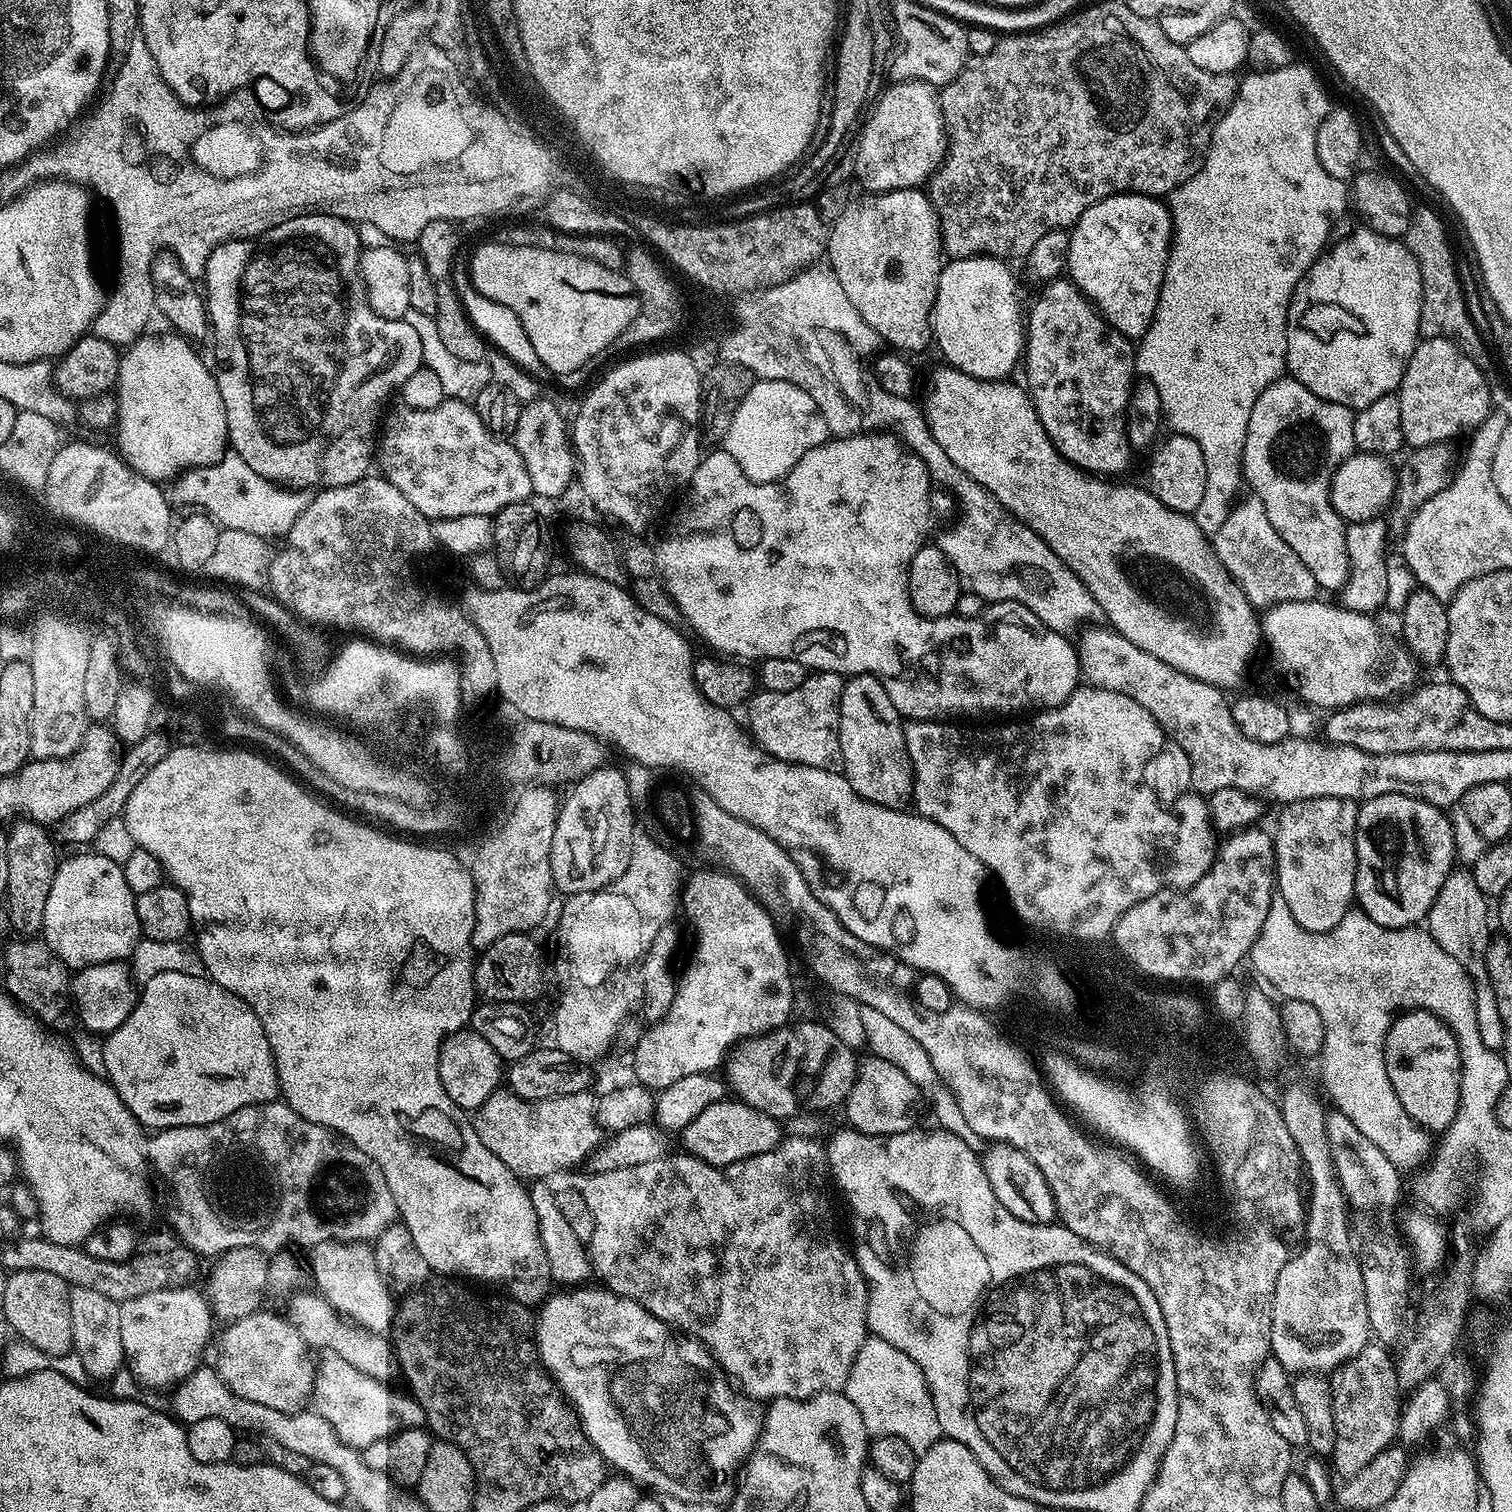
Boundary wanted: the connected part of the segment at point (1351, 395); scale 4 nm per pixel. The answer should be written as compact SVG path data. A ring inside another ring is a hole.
M1360 226L1357 232L1334 244L1316 257L1294 290L1292 305L1288 308L1284 362L1291 379L1302 382L1302 386L1318 394L1318 398L1359 410L1399 389L1406 366L1421 339L1422 278L1418 262L1403 239L1383 236Z

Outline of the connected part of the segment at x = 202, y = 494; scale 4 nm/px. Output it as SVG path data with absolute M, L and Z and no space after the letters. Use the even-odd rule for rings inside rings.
M228 452L214 464L197 465L183 471L177 479L165 485L164 497L170 506L176 508L182 504L198 507L223 529L245 530L264 539L275 540L288 534L313 495L309 489L292 489L262 478L240 455Z

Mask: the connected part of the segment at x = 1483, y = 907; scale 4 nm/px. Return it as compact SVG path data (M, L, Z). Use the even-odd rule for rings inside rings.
M1453 869L1443 882L1438 897L1434 900L1426 917L1426 930L1442 950L1456 960L1468 960L1480 957L1488 950L1490 940L1490 926L1488 924L1488 898L1478 889L1473 874L1469 869Z

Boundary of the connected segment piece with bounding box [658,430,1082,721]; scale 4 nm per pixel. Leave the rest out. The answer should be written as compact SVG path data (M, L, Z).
M877 430L874 432L865 432L854 436L842 436L839 438L830 438L822 446L814 446L814 450L806 450L806 454L802 454L802 458L798 458L798 462L793 468L784 475L783 480L777 480L775 484L759 484L750 478L746 478L746 474L742 474L742 470L738 466L738 462L734 462L734 458L730 458L730 454L723 450L712 450L712 452L701 459L700 465L694 470L690 481L688 492L688 509L680 516L680 521L672 528L672 533L661 542L660 548L658 544L658 576L663 581L663 586L669 594L669 598L675 602L686 624L689 624L706 643L712 648L717 648L720 653L728 658L740 658L736 656L749 656L753 662L759 662L766 658L794 658L798 662L802 662L805 668L815 670L816 672L836 672L845 678L854 676L877 676L882 682L882 686L886 686L886 694L890 694L890 702L894 702L894 706L900 711L901 717L908 720L938 720L943 721L945 718L964 718L960 716L988 716L993 712L996 718L1000 718L1003 712L1020 712L1023 708L1036 708L1032 710L1047 710L1049 708L1057 708L1060 704L1064 704L1075 688L1081 683L1082 673L1080 671L1080 657L1078 648L1075 643L1068 641L1069 637L1063 632L1056 632L1052 628L1045 626L1038 617L1026 606L1018 604L1014 601L1002 601L1000 603L989 603L985 607L984 612L978 616L958 616L950 615L942 618L926 618L920 616L914 610L914 606L908 597L908 567L914 558L914 554L918 554L918 550L925 547L929 543L928 531L932 528L932 488L934 489L934 481L928 474L928 467L913 456L899 439L893 433L887 430Z

